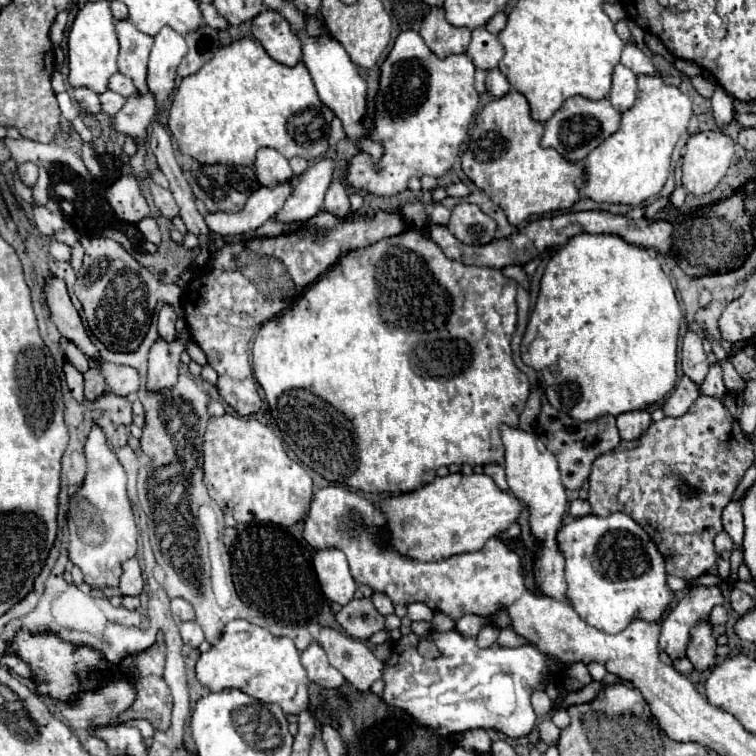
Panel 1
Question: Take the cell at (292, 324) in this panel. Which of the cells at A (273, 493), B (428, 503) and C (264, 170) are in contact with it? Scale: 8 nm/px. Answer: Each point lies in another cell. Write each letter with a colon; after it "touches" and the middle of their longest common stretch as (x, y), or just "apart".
A: touches (312, 469)
B: touches (416, 488)
C: apart

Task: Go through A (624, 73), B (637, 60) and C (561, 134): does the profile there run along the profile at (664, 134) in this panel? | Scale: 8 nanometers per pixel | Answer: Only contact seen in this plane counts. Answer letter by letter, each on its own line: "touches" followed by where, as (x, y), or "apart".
A: touches (636, 96)
B: touches (648, 75)
C: touches (604, 140)

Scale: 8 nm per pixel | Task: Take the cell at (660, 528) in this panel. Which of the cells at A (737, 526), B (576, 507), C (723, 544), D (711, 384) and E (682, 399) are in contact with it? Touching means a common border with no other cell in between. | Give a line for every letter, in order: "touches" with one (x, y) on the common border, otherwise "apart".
A: touches (721, 514)
B: touches (590, 505)
C: touches (714, 544)
D: touches (711, 396)
E: touches (687, 409)

